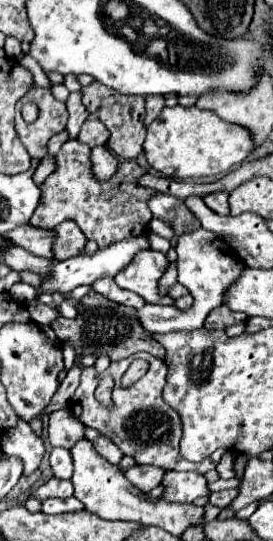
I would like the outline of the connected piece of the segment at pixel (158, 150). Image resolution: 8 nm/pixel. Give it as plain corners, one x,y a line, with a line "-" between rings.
173,106
163,108
159,120
147,126
147,138
143,144
147,162
163,176
171,178
205,178
229,172
235,164
243,162
255,150
253,134
237,124
221,120
211,110
199,110
197,106

